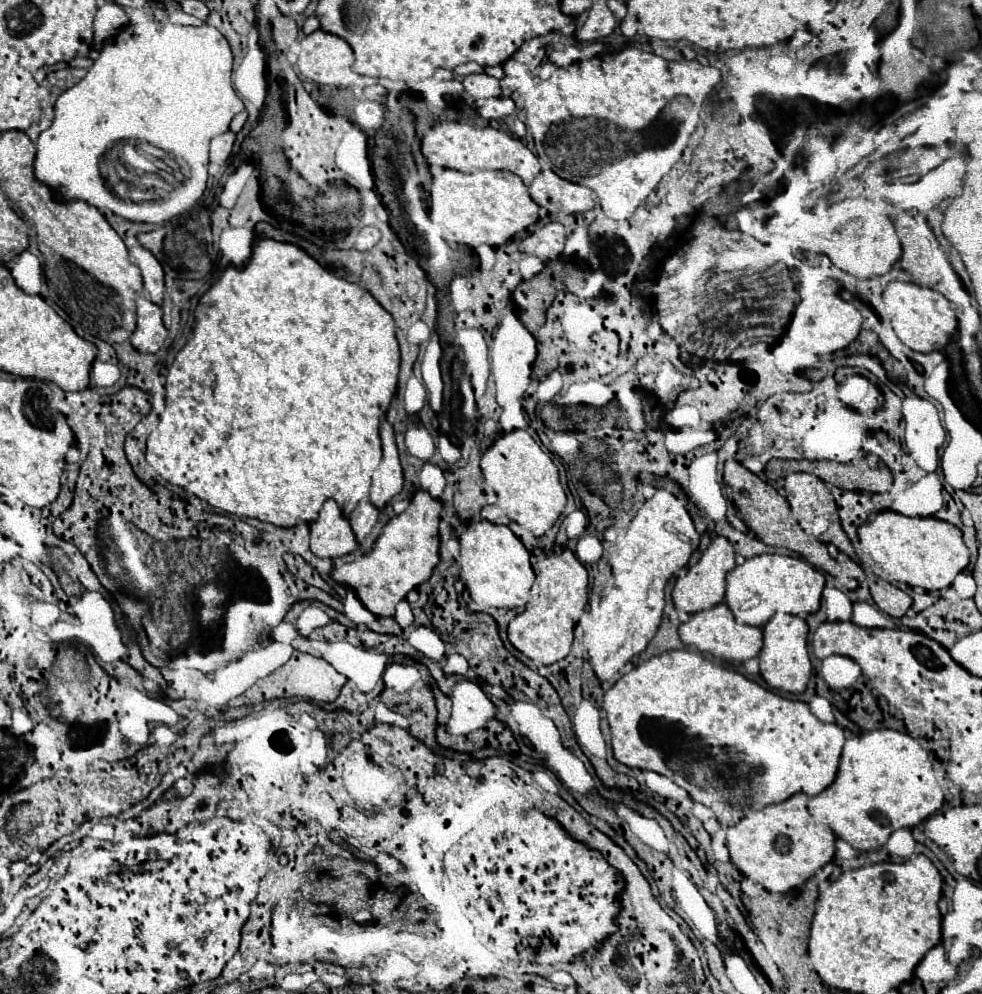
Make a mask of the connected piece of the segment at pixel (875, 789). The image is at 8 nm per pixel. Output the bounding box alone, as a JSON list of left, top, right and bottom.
[808,728,942,850]

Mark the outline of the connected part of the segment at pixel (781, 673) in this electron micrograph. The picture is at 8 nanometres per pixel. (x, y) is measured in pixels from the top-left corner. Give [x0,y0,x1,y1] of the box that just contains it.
[760,614,810,692]

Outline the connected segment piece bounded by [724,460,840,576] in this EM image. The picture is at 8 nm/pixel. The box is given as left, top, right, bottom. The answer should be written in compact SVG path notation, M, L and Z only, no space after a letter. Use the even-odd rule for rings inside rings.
M728 460L724 464L724 478L726 478L726 484L734 490L734 502L740 508L746 524L760 536L760 540L764 540L766 544L772 544L772 546L784 546L784 548L800 554L802 558L806 558L810 564L822 568L830 576L840 576L840 564L828 554L826 544L808 536L800 528L800 524L796 522L796 518L792 516L792 512L788 508L788 502L770 484L766 484L764 480L760 480L756 474L748 472L742 464L738 464L734 460ZM740 490L746 490L746 494L740 494Z

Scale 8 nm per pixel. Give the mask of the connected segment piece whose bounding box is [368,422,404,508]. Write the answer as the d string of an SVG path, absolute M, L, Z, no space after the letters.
M382 422L380 438L382 438L384 458L382 458L382 464L378 466L378 470L372 474L372 488L370 488L370 498L368 498L370 504L376 508L384 508L388 504L388 500L398 496L402 490L402 482L404 482L392 428L388 426L388 422Z

